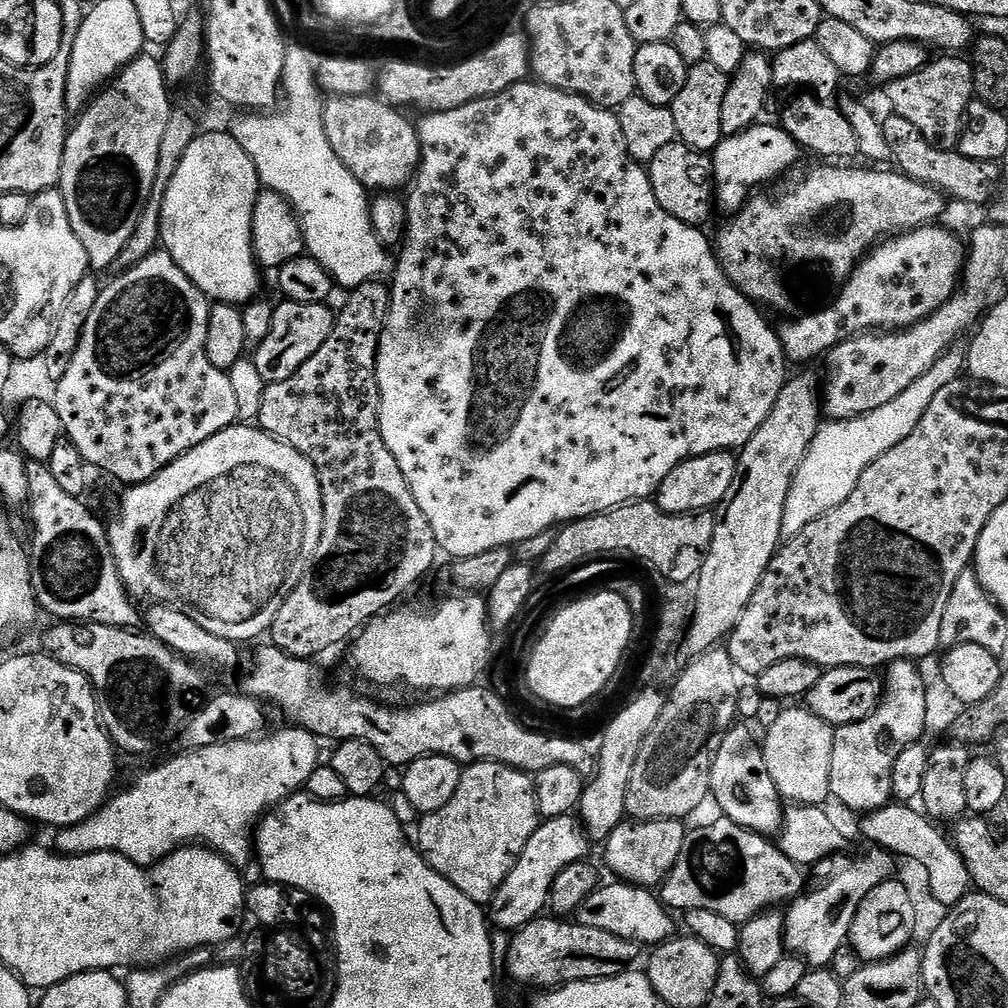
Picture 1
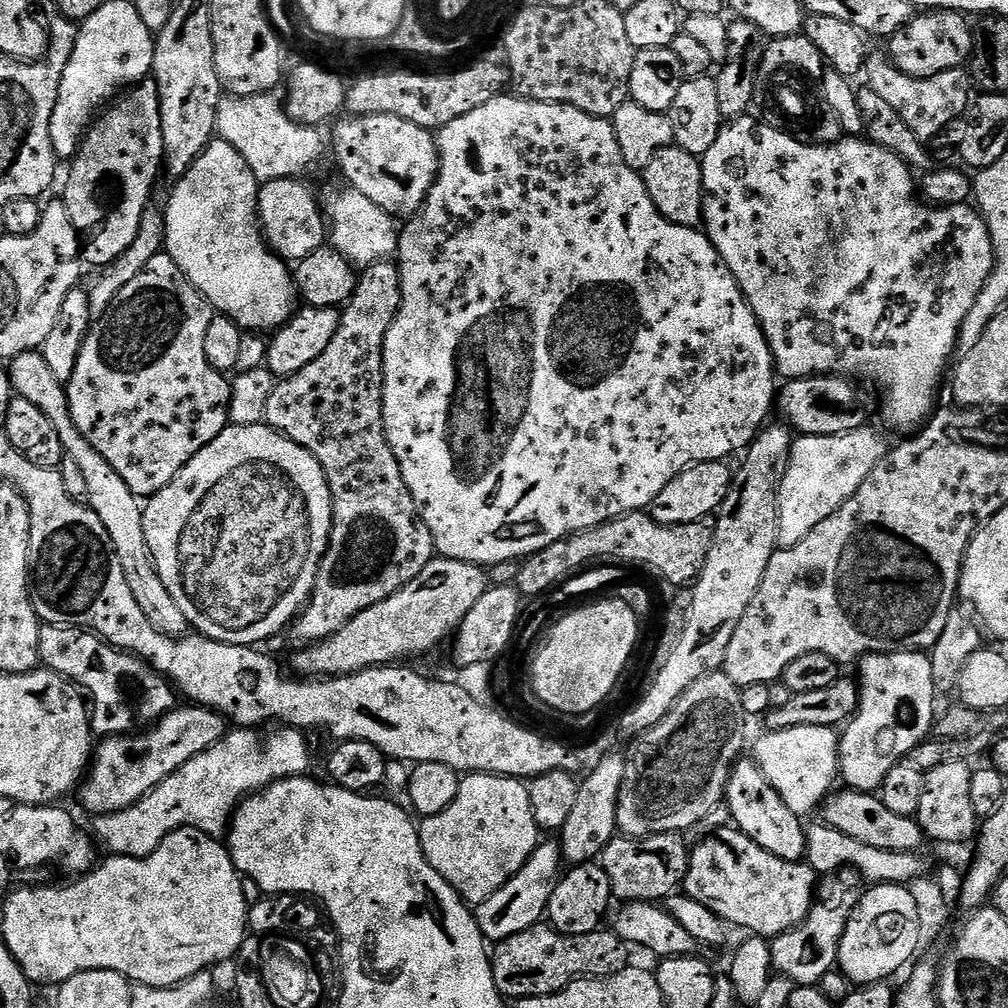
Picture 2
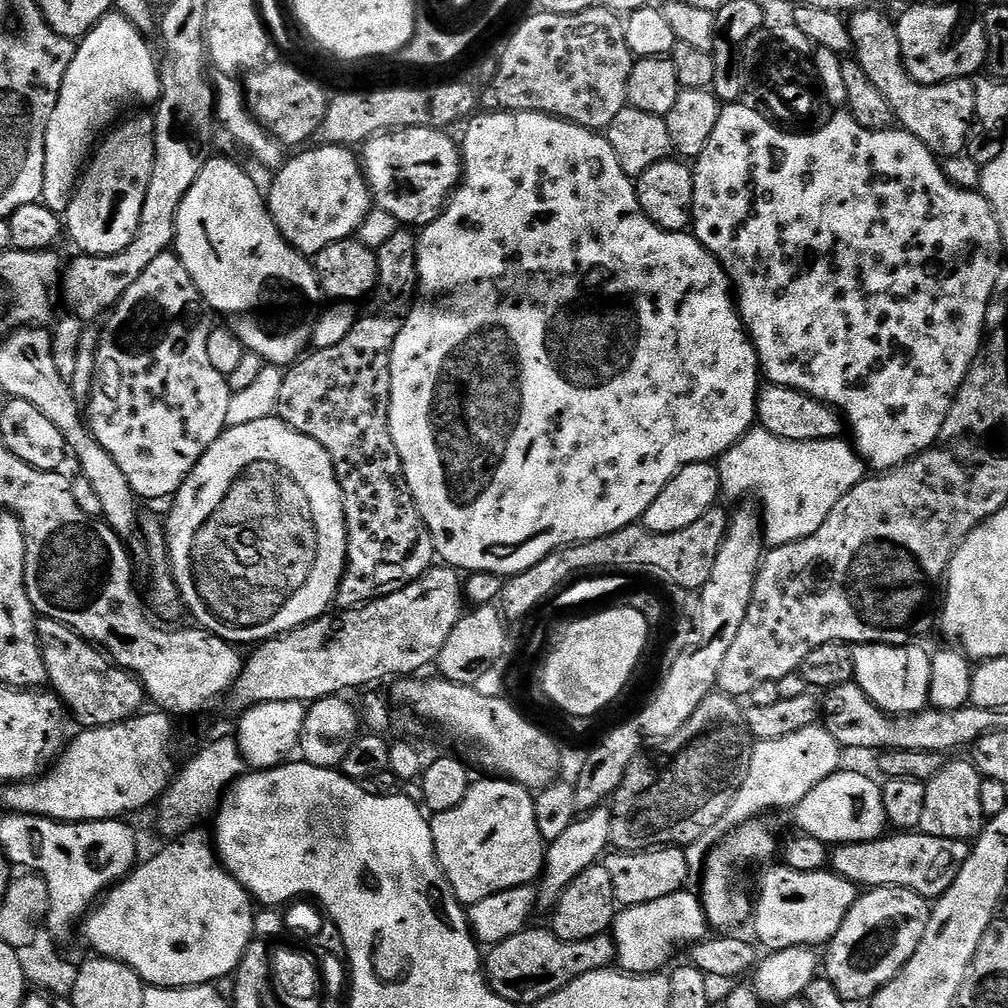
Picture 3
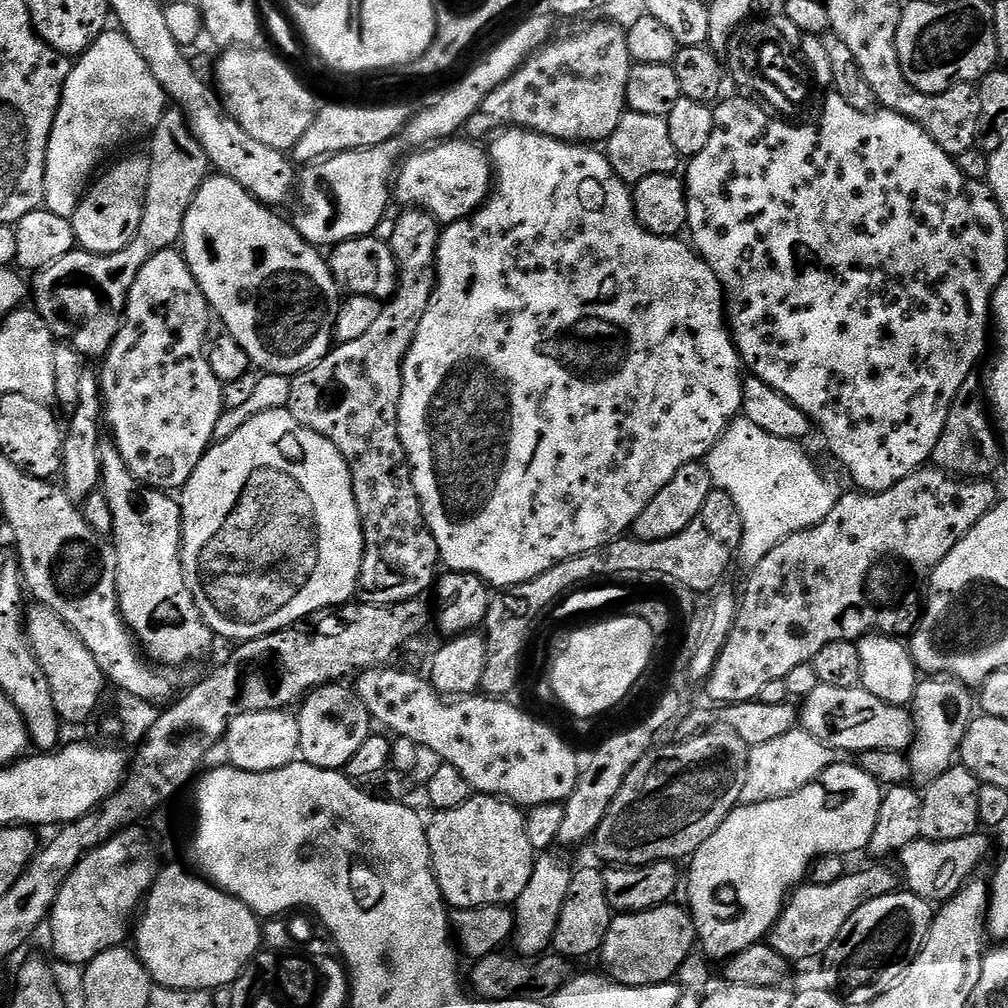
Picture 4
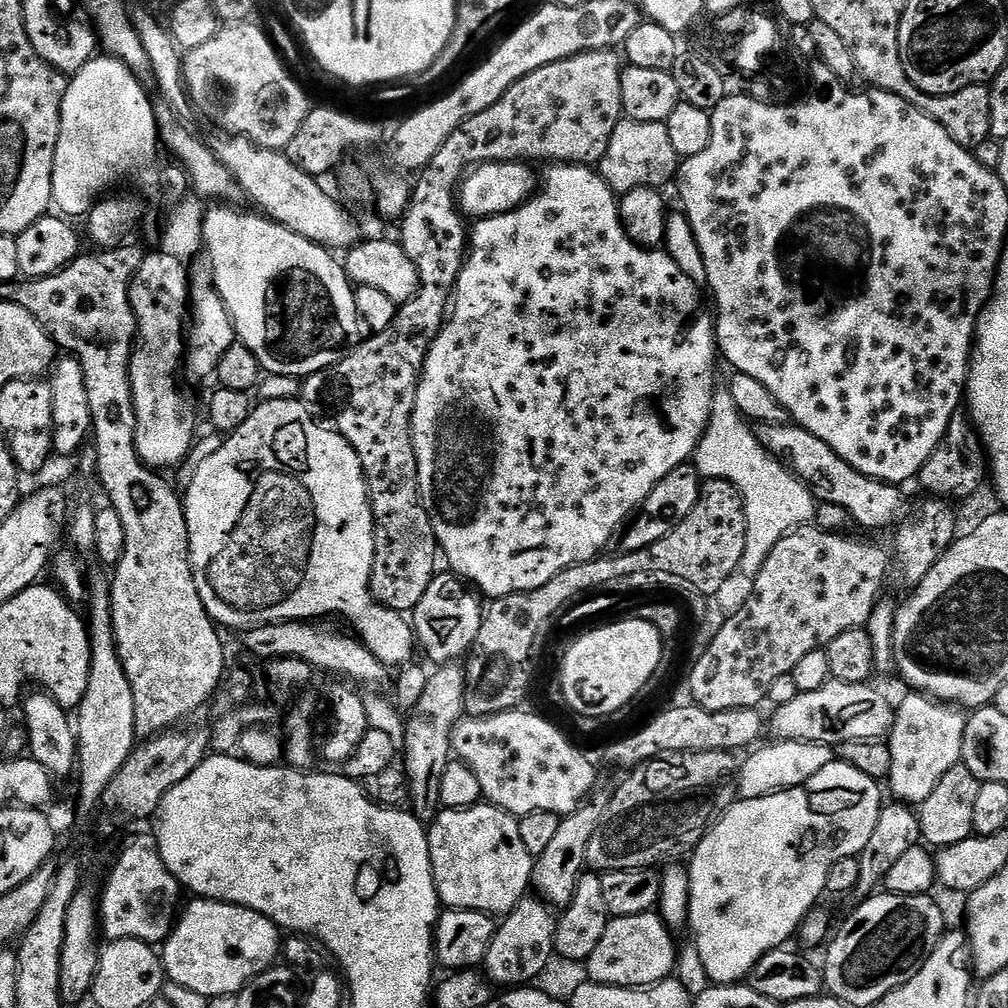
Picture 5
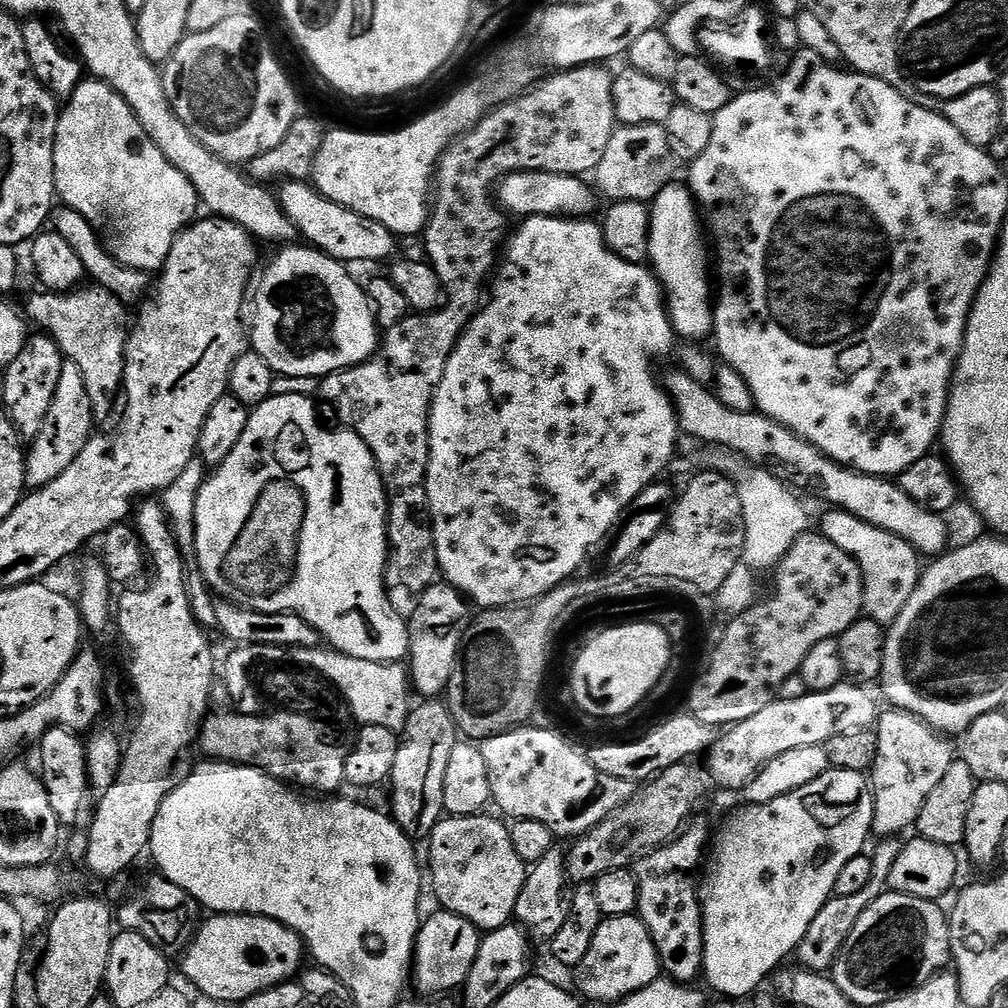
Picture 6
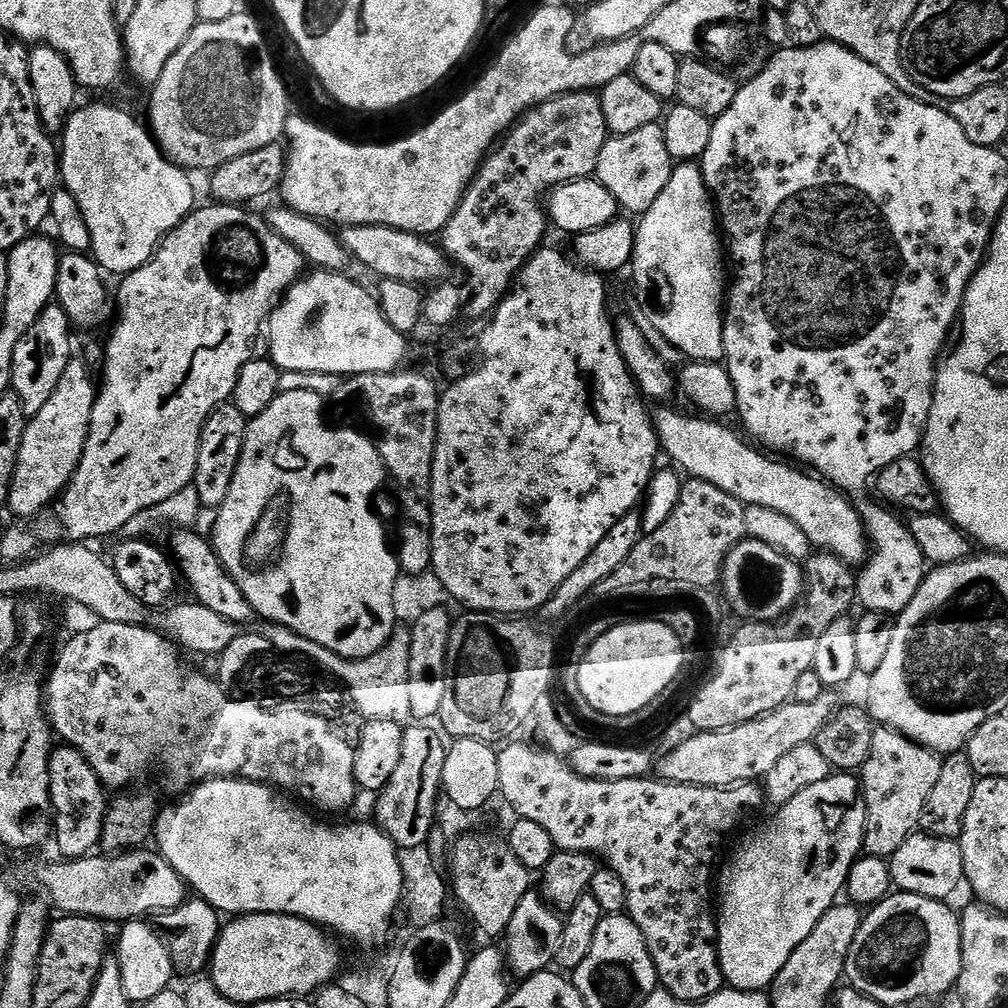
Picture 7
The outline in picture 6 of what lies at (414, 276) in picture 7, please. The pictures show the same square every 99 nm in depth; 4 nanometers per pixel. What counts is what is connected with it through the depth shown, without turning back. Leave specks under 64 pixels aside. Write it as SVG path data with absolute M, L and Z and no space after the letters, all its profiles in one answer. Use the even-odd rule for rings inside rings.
M288 180L279 188L278 199L286 218L294 222L297 233L303 239L305 236L308 239L305 241L319 252L325 252L345 266L353 266L359 260L368 264L376 264L379 260L388 262L397 255L397 237L388 232L382 222L362 218L362 214L354 214L354 210L346 210L346 206L338 206L338 202L330 202L330 198L326 198L311 183L302 180Z

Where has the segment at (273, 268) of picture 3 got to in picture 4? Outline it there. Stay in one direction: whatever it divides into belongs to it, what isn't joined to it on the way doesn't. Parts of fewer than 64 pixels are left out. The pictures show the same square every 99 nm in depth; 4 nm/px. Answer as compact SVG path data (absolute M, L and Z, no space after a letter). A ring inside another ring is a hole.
M219 174L209 175L204 185L198 190L198 194L186 214L182 237L182 251L184 260L190 266L194 278L202 290L202 294L208 300L209 309L215 315L217 312L220 315L221 322L228 327L225 328L227 335L234 337L238 342L238 346L242 346L242 350L246 350L246 354L252 359L253 365L257 369L264 368L260 370L263 370L265 373L273 372L279 376L291 378L297 376L299 372L305 372L306 369L313 368L325 354L332 351L334 347L334 333L336 331L336 315L340 313L342 303L342 289L336 283L327 259L323 255L320 257L321 249L317 245L308 244L304 241L302 234L298 234L296 227L285 217L283 220L276 212L279 211L273 210L267 204L263 204L261 200L255 200L250 193L242 190L242 186L238 186L238 182L234 182L230 178Z

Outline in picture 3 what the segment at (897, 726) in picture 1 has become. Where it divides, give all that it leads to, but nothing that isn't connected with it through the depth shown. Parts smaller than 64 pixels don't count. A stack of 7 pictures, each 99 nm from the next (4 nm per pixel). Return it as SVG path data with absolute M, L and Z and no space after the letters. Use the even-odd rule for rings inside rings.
M857 644L852 648L854 680L879 708L897 716L911 716L929 707L932 673L929 649L910 644Z

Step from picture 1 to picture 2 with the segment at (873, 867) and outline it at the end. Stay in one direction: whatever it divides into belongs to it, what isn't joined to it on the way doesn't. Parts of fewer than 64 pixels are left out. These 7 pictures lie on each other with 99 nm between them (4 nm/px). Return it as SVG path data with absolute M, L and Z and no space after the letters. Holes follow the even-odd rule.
M836 892L833 896L826 897L824 901L821 899L813 907L808 919L802 921L797 928L792 928L789 932L775 937L771 941L773 969L779 975L790 978L797 986L819 985L821 978L837 967L836 955L840 949L840 939L846 930L846 922L850 914L856 909L857 899L857 893Z

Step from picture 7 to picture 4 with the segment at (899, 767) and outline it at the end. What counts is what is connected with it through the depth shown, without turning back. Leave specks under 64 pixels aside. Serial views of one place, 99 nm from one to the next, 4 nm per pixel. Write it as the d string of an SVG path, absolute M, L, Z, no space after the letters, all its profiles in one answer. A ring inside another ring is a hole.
M933 676L921 679L917 683L916 696L910 705L910 711L916 722L916 737L907 753L912 767L912 780L917 785L927 786L930 782L934 782L934 778L946 774L946 770L953 767L962 738L977 708L973 689L961 680L947 676Z

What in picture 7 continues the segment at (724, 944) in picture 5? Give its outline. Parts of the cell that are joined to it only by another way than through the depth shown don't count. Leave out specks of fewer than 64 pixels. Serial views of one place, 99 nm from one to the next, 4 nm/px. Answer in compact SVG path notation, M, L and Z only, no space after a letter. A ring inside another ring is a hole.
M833 774L828 776L826 782L818 782L807 790L802 790L802 794L798 794L795 798L790 798L790 802L779 805L775 812L776 817L765 828L760 828L757 832L750 833L741 842L740 849L736 852L736 857L721 872L720 869L718 872L716 959L720 962L721 974L724 976L727 987L736 988L740 992L758 992L771 989L773 982L776 981L776 975L780 973L782 966L786 966L786 958L790 958L792 951L807 938L810 930L814 930L818 918L822 918L822 914L826 914L826 910L837 903L838 897L844 891L846 878L850 874L850 866L861 855L864 846L864 823L866 822L864 797L862 795L862 785L855 775Z

